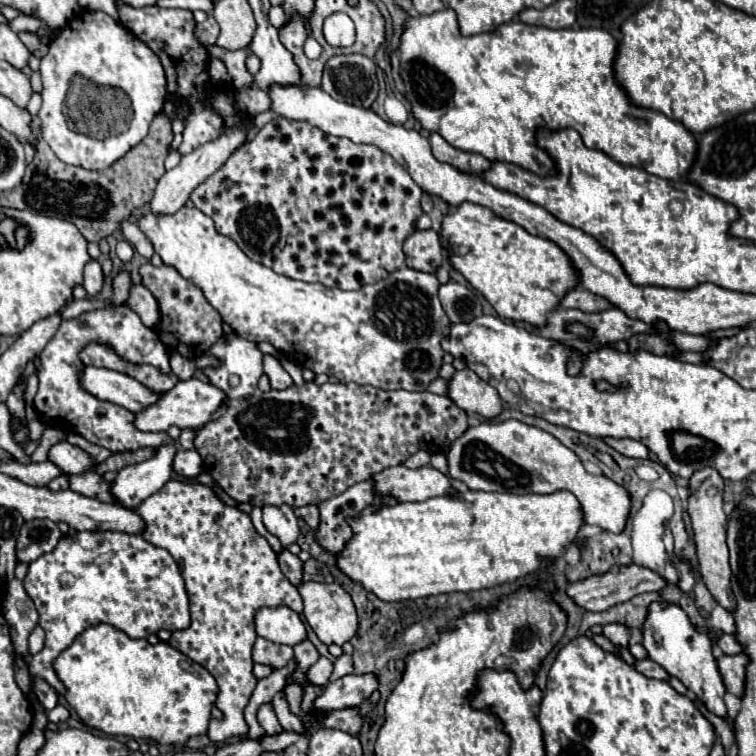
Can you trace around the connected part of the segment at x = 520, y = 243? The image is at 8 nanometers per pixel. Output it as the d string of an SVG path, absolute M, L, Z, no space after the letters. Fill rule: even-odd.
M465 202L449 210L439 234L449 252L449 262L489 300L501 318L543 328L547 314L579 284L577 268L555 242L533 236L519 224L493 216L489 208ZM461 246L471 248L471 252L461 254Z

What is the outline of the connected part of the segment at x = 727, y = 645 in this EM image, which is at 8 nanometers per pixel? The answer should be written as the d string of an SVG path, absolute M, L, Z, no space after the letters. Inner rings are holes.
M729 634L719 636L717 646L723 650L723 654L739 654L739 652L743 652L743 648L741 648L741 644L737 644L735 636L729 636Z

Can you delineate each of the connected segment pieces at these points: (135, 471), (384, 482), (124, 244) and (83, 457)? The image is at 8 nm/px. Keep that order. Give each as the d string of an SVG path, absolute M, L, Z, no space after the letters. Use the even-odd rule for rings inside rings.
M165 444L157 448L155 458L133 464L129 468L121 468L117 478L109 484L109 492L113 494L115 502L123 504L125 508L137 508L173 476L173 456L175 446Z
M403 464L387 468L373 476L375 490L379 494L391 494L399 502L421 502L433 496L453 496L457 494L451 486L451 478L433 466L423 466L411 470Z
M121 240L116 246L117 256L124 262L129 262L134 254L134 248L125 240Z
M61 440L55 446L51 446L49 460L55 462L67 474L83 474L97 468L97 462L91 454L77 446L71 446L67 440Z

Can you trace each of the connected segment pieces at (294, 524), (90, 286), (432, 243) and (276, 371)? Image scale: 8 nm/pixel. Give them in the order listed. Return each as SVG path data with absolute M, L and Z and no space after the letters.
M263 506L263 524L265 528L279 538L279 542L287 548L299 536L299 522L289 506Z
M91 260L87 266L85 266L85 282L83 282L83 288L87 290L89 296L95 296L101 292L101 286L103 286L103 272L101 272L101 266L97 260Z
M415 230L403 244L407 266L419 272L435 274L443 264L443 248L439 242L439 234L435 230Z
M271 354L263 356L263 370L271 380L271 388L285 390L285 388L293 386L293 378L283 370L283 366L279 364L279 360L275 356L271 356Z

